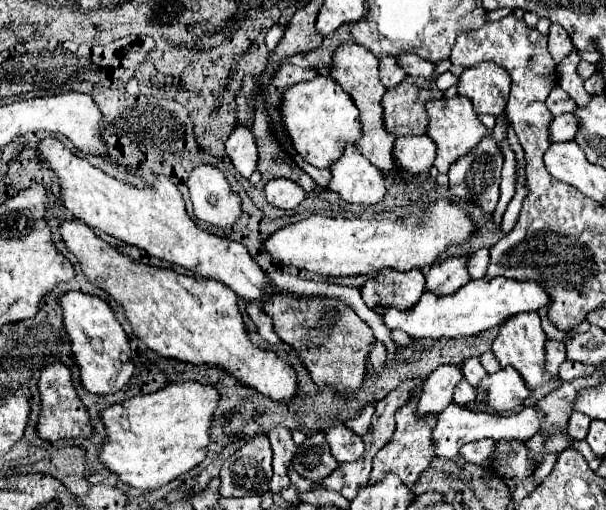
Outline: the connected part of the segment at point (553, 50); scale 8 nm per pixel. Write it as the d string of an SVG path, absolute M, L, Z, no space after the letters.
M553 23L549 29L549 53L553 61L559 65L563 57L569 55L571 51L573 51L573 43L569 41L569 35L565 33L565 29L561 29L561 25Z

